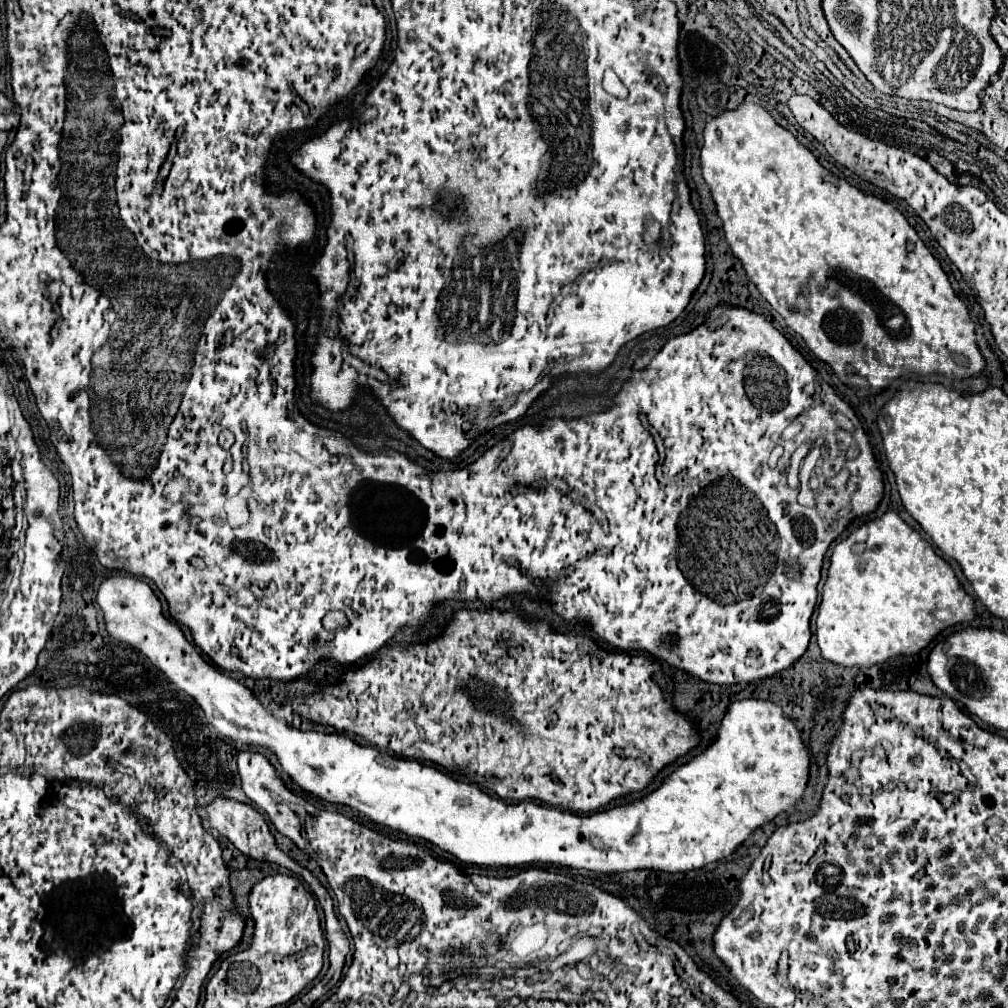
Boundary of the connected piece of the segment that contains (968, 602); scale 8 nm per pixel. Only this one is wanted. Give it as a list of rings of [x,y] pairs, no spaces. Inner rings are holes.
[[[888,511],[886,515],[860,525],[846,539],[836,541],[816,619],[816,635],[826,661],[844,667],[872,667],[896,655],[916,655],[946,627],[972,621],[974,617],[974,601],[960,587],[954,569],[938,557],[928,541],[910,525]]]

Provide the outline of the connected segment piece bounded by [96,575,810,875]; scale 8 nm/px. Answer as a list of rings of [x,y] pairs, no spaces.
[[[132,575],[108,577],[100,585],[96,601],[104,611],[108,633],[142,651],[154,667],[158,667],[174,685],[186,691],[204,709],[206,719],[216,727],[220,735],[248,745],[270,747],[276,753],[282,769],[306,793],[312,793],[328,803],[348,805],[370,817],[374,823],[400,831],[408,837],[426,839],[438,845],[442,851],[452,853],[462,863],[486,867],[552,863],[608,875],[636,869],[684,873],[732,855],[746,839],[750,839],[756,829],[770,823],[780,813],[794,811],[794,807],[804,797],[808,785],[810,753],[804,745],[800,729],[778,705],[762,699],[744,699],[730,705],[718,729],[716,741],[704,753],[696,755],[686,765],[674,769],[674,773],[666,777],[666,781],[644,799],[614,809],[596,811],[590,815],[574,815],[554,807],[542,807],[532,801],[506,803],[502,799],[482,793],[476,785],[454,781],[452,777],[440,773],[434,767],[422,765],[412,759],[388,755],[374,747],[362,747],[346,735],[298,731],[294,727],[288,727],[286,721],[272,717],[248,687],[240,685],[230,677],[224,677],[210,663],[204,661],[204,657],[194,649],[194,645],[186,641],[180,627],[172,619],[164,617],[158,597],[142,579],[136,579]]]

